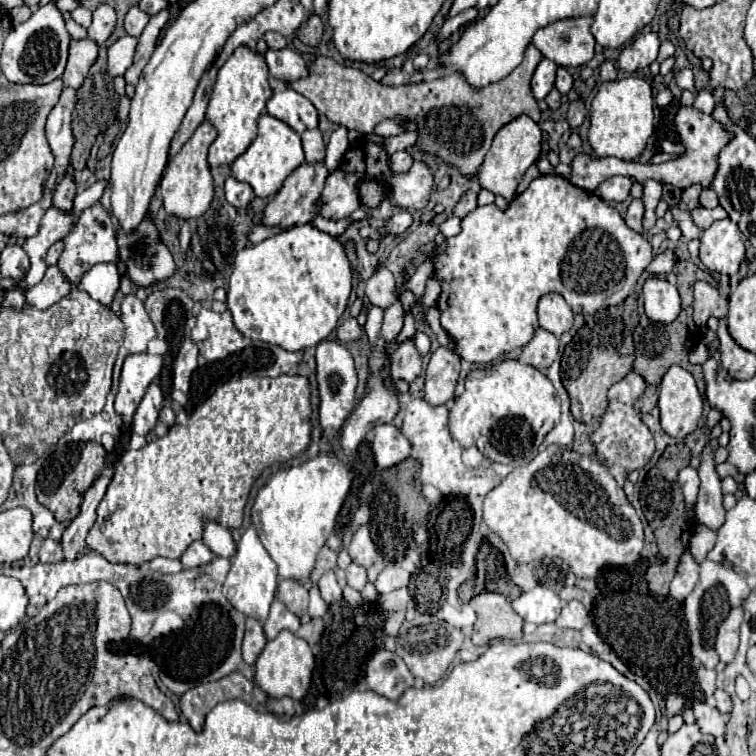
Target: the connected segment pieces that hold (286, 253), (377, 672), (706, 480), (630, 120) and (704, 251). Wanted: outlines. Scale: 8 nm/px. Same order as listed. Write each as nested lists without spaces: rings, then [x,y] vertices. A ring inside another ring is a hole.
[[[304,223],[236,255],[228,281],[228,309],[246,337],[300,351],[318,345],[336,329],[350,291],[352,267],[342,243]]]
[[[378,649],[366,667],[366,687],[386,699],[400,699],[402,693],[414,685],[414,675],[394,651]]]
[[[706,447],[702,453],[702,463],[700,463],[700,495],[698,495],[698,505],[696,505],[696,517],[698,523],[718,531],[724,523],[724,507],[722,507],[722,491],[720,491],[720,477],[714,469],[714,453]]]
[[[626,77],[602,83],[590,107],[592,125],[588,129],[588,143],[592,145],[596,155],[618,157],[624,161],[638,159],[646,147],[648,137],[654,133],[652,107],[654,107],[652,87],[646,79]]]
[[[730,219],[714,221],[700,235],[700,261],[708,271],[720,275],[738,273],[744,261],[744,241],[740,229]]]

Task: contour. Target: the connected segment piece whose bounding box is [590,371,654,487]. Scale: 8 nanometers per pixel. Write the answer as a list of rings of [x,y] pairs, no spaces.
[[[630,371],[622,381],[614,383],[608,389],[610,405],[600,419],[600,427],[590,435],[590,443],[596,449],[594,451],[596,457],[600,459],[600,463],[604,467],[608,467],[610,475],[616,479],[616,483],[620,487],[624,485],[628,473],[634,469],[642,469],[654,453],[654,437],[652,437],[650,429],[642,423],[640,415],[634,413],[634,401],[644,393],[644,389],[646,389],[644,379],[634,371]]]

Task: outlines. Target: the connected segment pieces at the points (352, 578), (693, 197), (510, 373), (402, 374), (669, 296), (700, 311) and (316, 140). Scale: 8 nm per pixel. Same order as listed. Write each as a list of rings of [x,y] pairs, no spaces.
[[[350,563],[348,569],[346,569],[346,577],[348,577],[348,585],[354,587],[356,591],[362,591],[364,585],[366,585],[366,569],[362,565],[356,565],[356,563]]]
[[[692,185],[688,189],[684,190],[682,193],[682,198],[679,203],[680,210],[691,211],[699,205],[699,196],[702,192],[702,187],[700,185]]]
[[[506,359],[488,369],[470,371],[464,393],[456,397],[456,403],[450,409],[450,433],[452,439],[458,441],[462,447],[478,447],[482,455],[490,457],[496,463],[516,463],[522,459],[530,459],[536,453],[558,417],[560,397],[550,379],[530,365]]]
[[[412,339],[400,343],[394,359],[392,359],[392,377],[412,383],[422,371],[422,359],[412,343]]]
[[[648,279],[644,283],[644,303],[646,315],[652,321],[670,323],[670,315],[680,313],[680,295],[666,279]]]
[[[698,281],[694,285],[694,323],[698,327],[706,327],[708,317],[726,317],[728,300],[714,289],[712,285]]]
[[[312,129],[312,131],[304,131],[300,137],[302,137],[304,153],[306,153],[306,163],[324,161],[326,147],[324,147],[324,141],[322,141],[322,133],[318,129]]]

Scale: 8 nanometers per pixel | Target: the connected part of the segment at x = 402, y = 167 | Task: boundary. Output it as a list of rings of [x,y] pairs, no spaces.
[[[396,151],[394,153],[394,165],[390,165],[390,169],[394,173],[406,173],[412,167],[412,157],[408,151]]]

